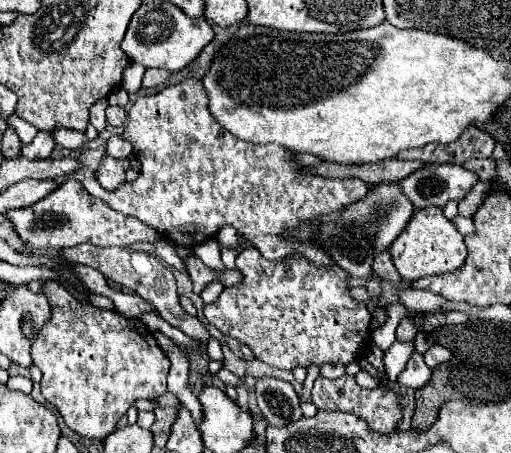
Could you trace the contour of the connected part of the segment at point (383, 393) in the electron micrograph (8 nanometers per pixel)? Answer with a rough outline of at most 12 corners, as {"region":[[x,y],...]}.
{"region":[[316,378],[312,402],[364,418],[392,432],[402,418],[398,396],[364,390],[354,378]]}

